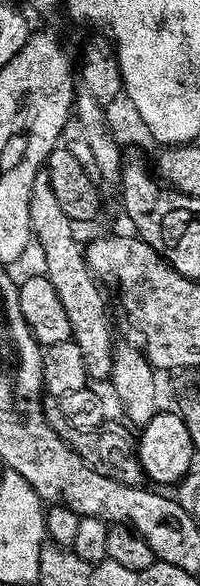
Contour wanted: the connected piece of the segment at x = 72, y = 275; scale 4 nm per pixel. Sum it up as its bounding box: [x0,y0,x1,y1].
[30,169,116,380]

